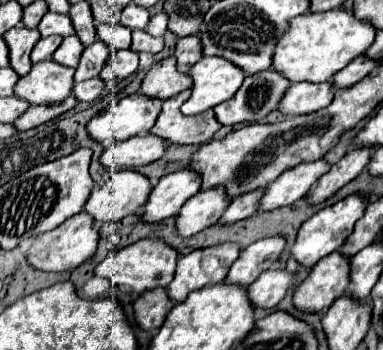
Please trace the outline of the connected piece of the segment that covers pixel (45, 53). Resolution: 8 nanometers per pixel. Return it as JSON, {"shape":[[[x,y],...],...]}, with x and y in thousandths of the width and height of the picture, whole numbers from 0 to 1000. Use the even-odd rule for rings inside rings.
{"shape":[[[136,100],[136,106],[115,106],[94,123],[89,146],[84,146],[84,180],[104,180],[104,174],[120,174],[141,157],[141,146],[157,134],[167,106],[157,100]]]}

